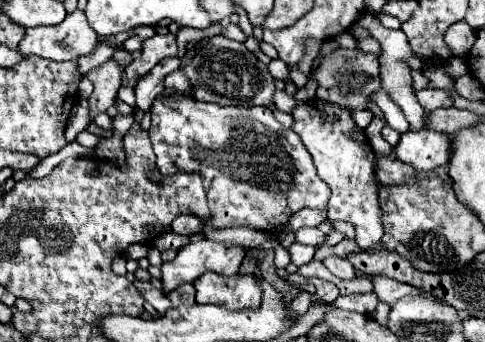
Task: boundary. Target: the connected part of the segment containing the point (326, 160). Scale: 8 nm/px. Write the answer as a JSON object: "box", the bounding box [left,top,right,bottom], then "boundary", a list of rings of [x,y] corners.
{"box":[294,100,386,250],"boundary":[[[308,100],[300,102],[294,110],[294,132],[302,138],[306,150],[310,152],[314,166],[318,170],[318,176],[330,186],[332,196],[328,202],[328,220],[346,220],[356,226],[356,242],[362,250],[386,250],[380,240],[382,240],[382,212],[380,212],[380,202],[378,202],[378,184],[376,178],[372,176],[372,146],[364,134],[362,128],[358,128],[346,108],[338,108],[336,104],[326,104],[320,100]]]}

